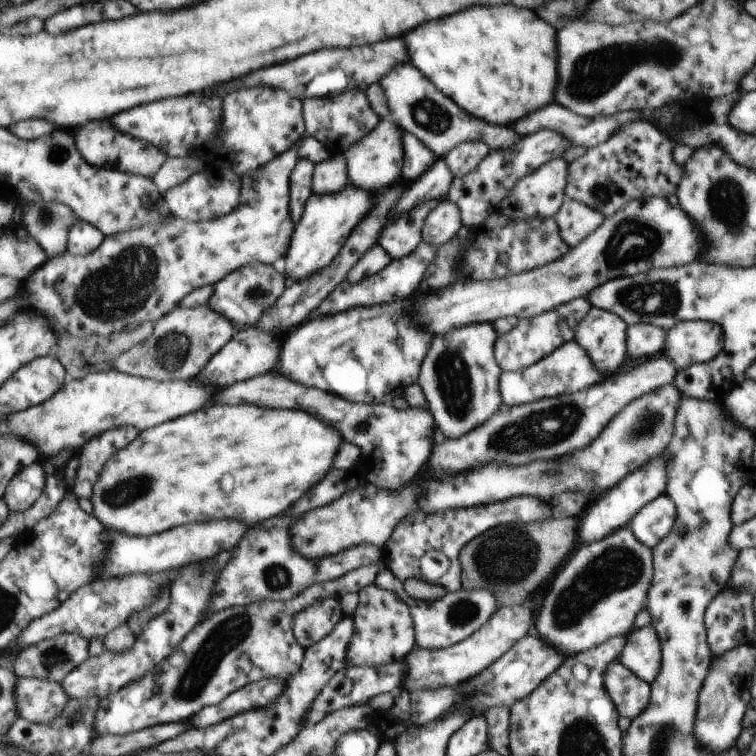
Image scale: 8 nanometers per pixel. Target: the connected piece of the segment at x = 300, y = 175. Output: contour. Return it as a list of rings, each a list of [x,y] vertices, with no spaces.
[[[299,160],[298,166],[294,168],[291,175],[290,184],[290,212],[294,223],[302,218],[306,201],[312,192],[312,178],[314,172],[314,162],[310,160]]]

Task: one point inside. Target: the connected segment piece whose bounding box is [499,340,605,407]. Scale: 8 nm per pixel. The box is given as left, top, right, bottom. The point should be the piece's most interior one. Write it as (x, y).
(569, 369)

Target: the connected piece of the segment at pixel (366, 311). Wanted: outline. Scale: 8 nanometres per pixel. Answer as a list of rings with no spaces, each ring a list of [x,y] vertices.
[[[392,302],[386,306],[352,308],[352,312],[304,322],[288,334],[274,372],[350,402],[390,404],[394,398],[402,398],[404,388],[419,379],[420,366],[432,342],[428,332],[422,334],[412,320],[406,320],[406,304]]]

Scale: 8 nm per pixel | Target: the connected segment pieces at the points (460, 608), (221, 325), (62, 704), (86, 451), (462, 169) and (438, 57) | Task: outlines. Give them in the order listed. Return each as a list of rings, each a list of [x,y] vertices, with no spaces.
[[[386,566],[378,572],[375,584],[378,588],[396,593],[398,597],[405,601],[415,625],[415,641],[419,648],[444,649],[460,643],[474,635],[499,610],[496,596],[489,590],[482,589],[460,589],[456,592],[446,593],[444,597],[437,600],[415,599],[404,591],[403,581]]]
[[[206,306],[180,308],[165,316],[155,326],[155,333],[147,340],[124,353],[116,360],[116,369],[132,376],[176,382],[195,379],[200,372],[237,333],[234,325],[215,309]]]
[[[20,676],[16,684],[21,716],[36,724],[51,723],[59,718],[72,699],[63,682]]]
[[[122,426],[88,442],[81,450],[82,463],[76,480],[75,494],[79,498],[92,500],[96,484],[108,461],[118,454],[118,450],[128,448],[141,433],[136,426]]]
[[[468,141],[453,148],[446,156],[446,163],[454,178],[472,172],[491,151],[484,141]]]
[[[512,4],[468,8],[468,10],[464,10],[464,12],[458,12],[458,14],[440,18],[440,20],[430,20],[428,24],[420,24],[420,28],[416,28],[416,32],[404,34],[402,40],[404,40],[404,44],[408,44],[408,54],[410,54],[412,58],[411,64],[419,68],[420,72],[428,77],[428,80],[431,80],[436,88],[440,89],[448,97],[451,97],[460,108],[467,110],[472,116],[480,120],[492,120],[492,124],[500,124],[500,126],[502,126],[502,124],[508,124],[508,122],[518,120],[520,116],[528,114],[528,112],[532,112],[532,110],[536,110],[536,108],[546,106],[546,104],[552,102],[552,98],[554,98],[554,88],[556,88],[556,32],[554,32],[554,28],[550,28],[550,26],[548,26],[544,20],[540,20],[538,16],[534,18],[534,12],[532,12],[532,10],[516,8],[516,6],[512,6]]]

